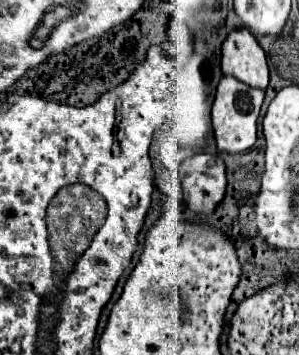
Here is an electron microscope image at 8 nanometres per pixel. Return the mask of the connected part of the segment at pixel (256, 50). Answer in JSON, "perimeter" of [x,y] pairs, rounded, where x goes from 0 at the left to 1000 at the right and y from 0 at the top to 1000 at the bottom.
{"perimeter":[[[786,79],[759,96],[739,135],[739,186],[753,208],[779,208],[839,242],[886,254],[900,237],[886,146],[826,79]]]}

